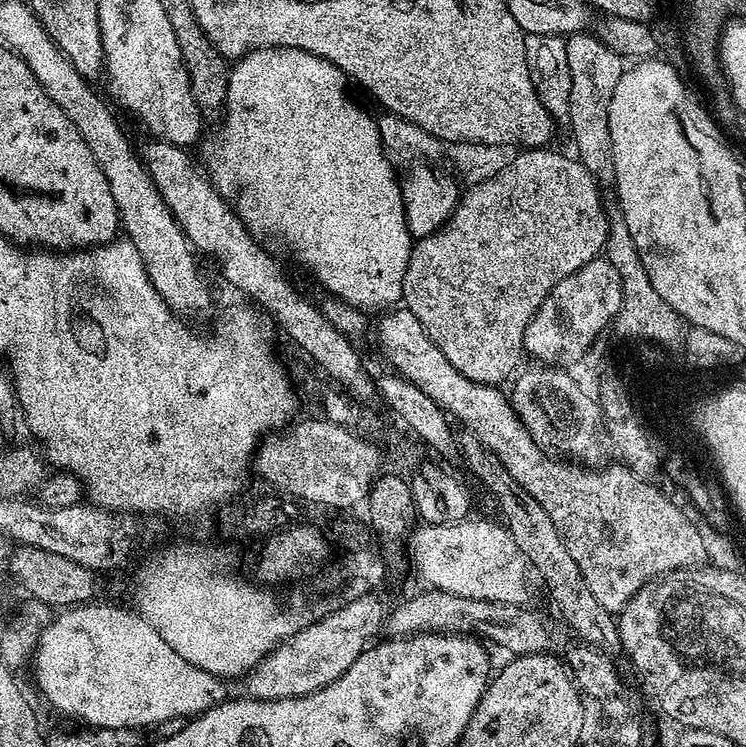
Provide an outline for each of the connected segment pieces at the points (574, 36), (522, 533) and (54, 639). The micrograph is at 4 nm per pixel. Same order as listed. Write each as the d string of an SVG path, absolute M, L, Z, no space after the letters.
M591 31L571 33L564 45L570 66L570 102L566 124L572 127L575 155L601 185L611 185L615 168L611 152L610 102L614 88L625 72L625 61Z
M464 430L459 433L459 459L464 460L469 472L488 487L490 495L496 499L496 504L500 507L502 523L507 528L508 533L518 542L518 546L527 557L531 567L537 573L544 575L544 584L548 587L548 596L552 599L554 607L560 611L559 619L569 628L572 627L581 641L587 642L599 652L612 654L620 644L619 626L617 617L590 594L590 586L586 586L586 578L582 578L582 570L578 570L578 562L566 550L566 542L562 534L558 534L558 526L554 526L550 514L542 510L542 505L536 501L532 495L526 494L518 482L514 482L510 470L502 466L502 458L494 454L485 446L475 434Z
M100 602L79 603L65 607L60 617L49 619L36 644L30 661L36 675L36 688L56 712L81 720L89 729L130 727L147 730L151 724L164 724L179 716L191 718L229 699L230 692L221 677L210 674L174 654L170 642L150 626L131 607L119 608L116 604Z

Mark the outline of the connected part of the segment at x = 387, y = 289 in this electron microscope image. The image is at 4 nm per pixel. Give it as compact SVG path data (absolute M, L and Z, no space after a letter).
M258 48L252 52L248 52L244 57L241 57L240 60L229 69L227 93L232 96L232 116L236 116L236 120L232 120L232 136L236 136L236 140L240 140L240 144L244 144L244 152L240 152L240 160L236 160L236 164L224 164L224 176L236 176L236 172L240 172L240 185L236 184L236 180L220 180L220 185L217 189L225 196L231 196L231 194L236 195L237 200L234 200L236 212L239 214L240 220L247 226L248 231L253 235L260 238L265 238L264 236L280 238L286 241L290 250L293 248L308 248L308 264L312 264L312 267L307 271L310 272L313 268L316 268L316 272L320 272L320 277L315 281L321 287L325 287L326 289L324 290L329 295L338 296L340 300L344 300L347 304L354 305L354 307L362 310L369 310L368 308L380 308L379 310L384 310L397 305L403 297L406 266L409 265L409 255L412 253L414 238L405 220L404 199L401 197L402 184L399 180L397 169L390 157L388 157L384 149L384 144L381 142L379 123L374 116L372 118L362 107L356 106L355 102L348 96L346 86L348 87L347 76L338 70L329 60L318 58L317 55L312 55L308 51L302 51L300 48Z

